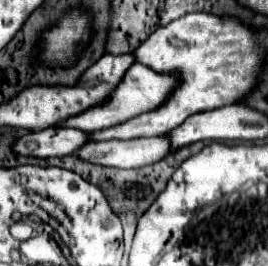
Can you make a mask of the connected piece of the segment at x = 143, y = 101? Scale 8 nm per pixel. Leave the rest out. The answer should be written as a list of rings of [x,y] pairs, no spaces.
[[[131,65],[129,71],[125,71],[123,79],[119,81],[119,85],[111,91],[111,95],[99,103],[93,105],[89,109],[85,109],[83,113],[77,113],[61,123],[57,123],[57,127],[73,127],[73,129],[81,129],[81,131],[95,131],[95,129],[103,129],[103,127],[113,127],[117,123],[123,123],[125,119],[137,117],[145,111],[151,111],[155,107],[159,107],[165,97],[171,93],[171,89],[175,87],[175,79],[169,75],[157,75],[155,71],[151,71],[145,65]]]

